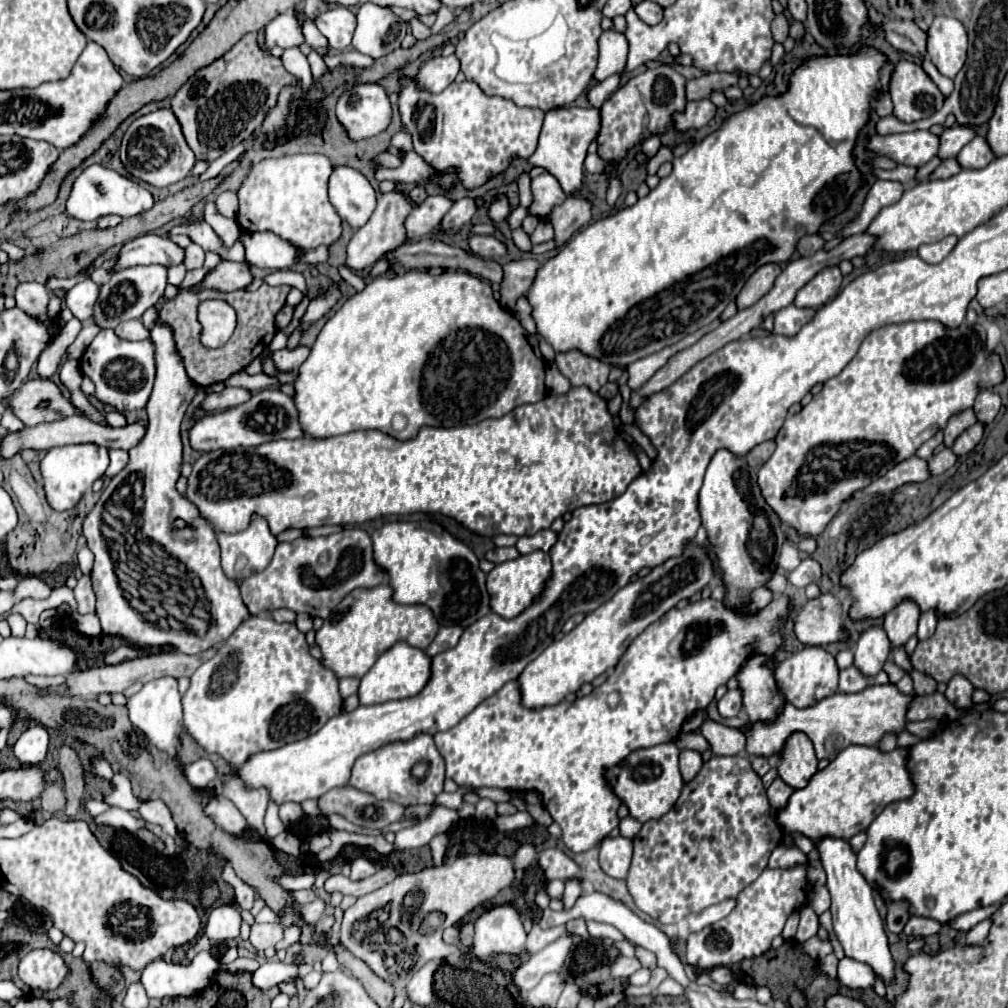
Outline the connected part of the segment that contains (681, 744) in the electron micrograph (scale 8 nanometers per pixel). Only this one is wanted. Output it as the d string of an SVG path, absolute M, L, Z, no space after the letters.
M681 733L675 739L675 745L679 749L693 749L693 751L699 751L699 753L709 749L709 741L703 735L697 735L697 733Z

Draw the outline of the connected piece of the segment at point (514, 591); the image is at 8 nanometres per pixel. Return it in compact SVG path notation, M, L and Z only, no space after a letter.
M533 551L529 555L519 555L517 559L511 559L507 563L495 565L487 573L487 591L489 591L489 605L491 611L497 611L505 619L513 619L523 609L527 609L533 599L541 593L543 583L551 575L551 561L549 555L543 551Z

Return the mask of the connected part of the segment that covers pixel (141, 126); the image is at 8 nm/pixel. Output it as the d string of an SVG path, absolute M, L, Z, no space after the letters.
M157 109L149 115L143 115L135 119L129 129L123 135L121 143L121 161L129 175L153 185L153 187L167 187L171 183L177 183L185 179L193 165L195 165L195 153L187 147L183 139L181 125L171 109Z

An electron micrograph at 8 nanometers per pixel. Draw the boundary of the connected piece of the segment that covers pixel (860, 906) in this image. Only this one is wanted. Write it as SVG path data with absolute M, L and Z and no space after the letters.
M821 839L819 845L821 863L827 871L827 889L831 893L831 915L833 915L833 933L839 939L845 957L851 957L859 963L869 965L869 969L883 981L893 983L895 977L895 961L889 951L889 939L885 933L883 919L875 907L873 889L863 879L863 875L855 867L855 853L849 843L843 839Z

